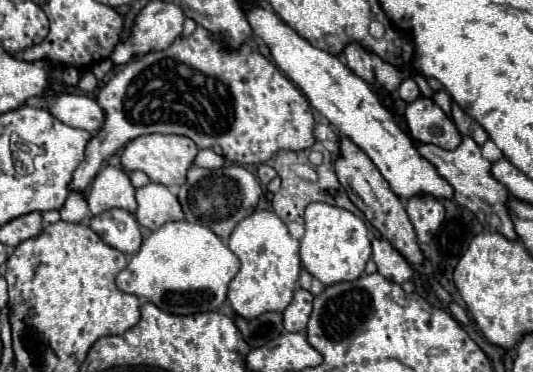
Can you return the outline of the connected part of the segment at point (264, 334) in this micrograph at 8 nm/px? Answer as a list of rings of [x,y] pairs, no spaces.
[[[264,313],[256,319],[236,317],[234,321],[236,321],[240,333],[244,335],[244,341],[250,347],[262,347],[266,341],[270,341],[270,339],[284,333],[282,313]]]

